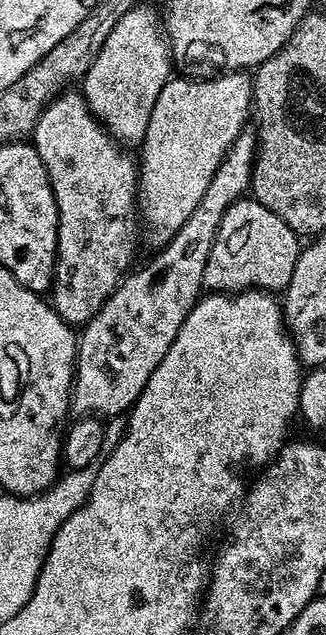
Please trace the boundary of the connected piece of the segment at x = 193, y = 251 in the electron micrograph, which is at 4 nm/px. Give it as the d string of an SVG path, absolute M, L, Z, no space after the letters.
M246 128L229 146L215 176L211 176L211 184L207 184L207 192L203 192L203 200L199 200L199 208L187 216L183 228L156 251L157 255L138 274L126 277L99 312L80 327L71 395L74 415L121 416L137 403L147 380L151 380L151 372L159 368L183 320L187 320L191 308L202 297L203 268L207 268L207 256L211 256L219 224L227 208L246 197L256 158L257 135Z

